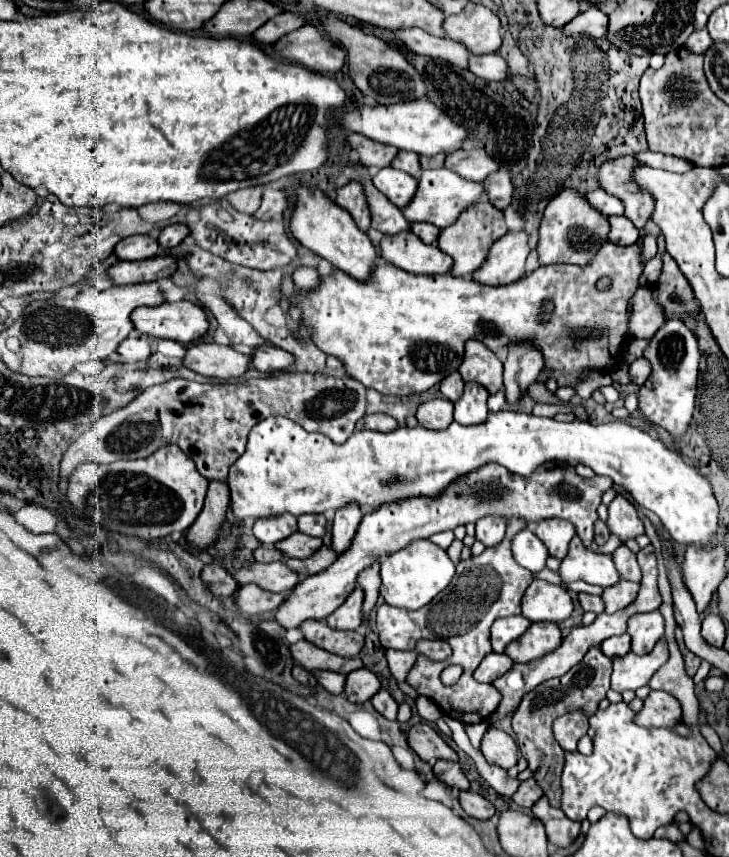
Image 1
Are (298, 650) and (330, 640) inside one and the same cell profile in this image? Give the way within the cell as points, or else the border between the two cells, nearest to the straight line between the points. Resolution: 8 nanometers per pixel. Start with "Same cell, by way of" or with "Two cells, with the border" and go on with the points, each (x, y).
Two cells, with the border (304, 639), (312, 642), (319, 648), (323, 648), (323, 650), (327, 650), (327, 652), (332, 652), (348, 659), (359, 656)

